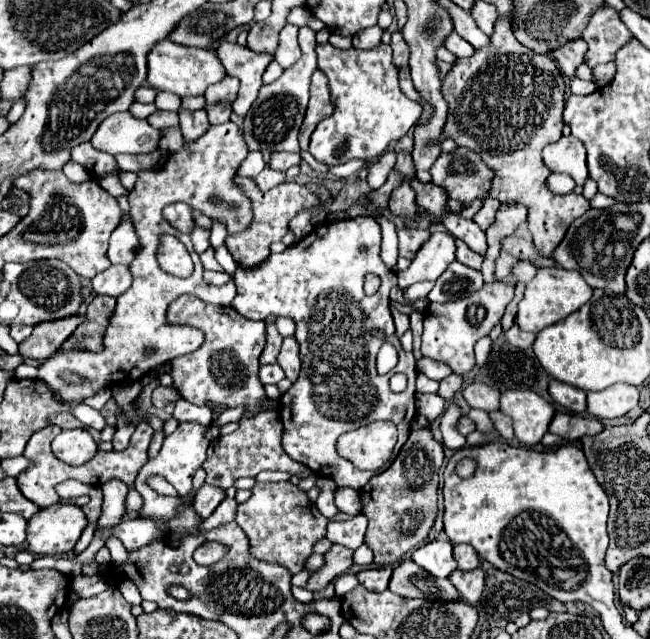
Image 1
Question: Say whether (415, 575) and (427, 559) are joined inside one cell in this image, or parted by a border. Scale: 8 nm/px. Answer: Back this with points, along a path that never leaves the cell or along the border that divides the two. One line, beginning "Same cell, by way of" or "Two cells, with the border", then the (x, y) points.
Two cells, with the border (411, 558), (418, 565), (420, 565), (422, 569), (428, 571), (430, 575), (439, 578), (449, 578)

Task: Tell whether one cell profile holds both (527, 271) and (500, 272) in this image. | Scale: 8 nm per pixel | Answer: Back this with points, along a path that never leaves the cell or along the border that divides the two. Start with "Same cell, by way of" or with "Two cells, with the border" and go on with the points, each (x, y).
Two cells, with the border (511, 273), (514, 270), (514, 267), (521, 261)

